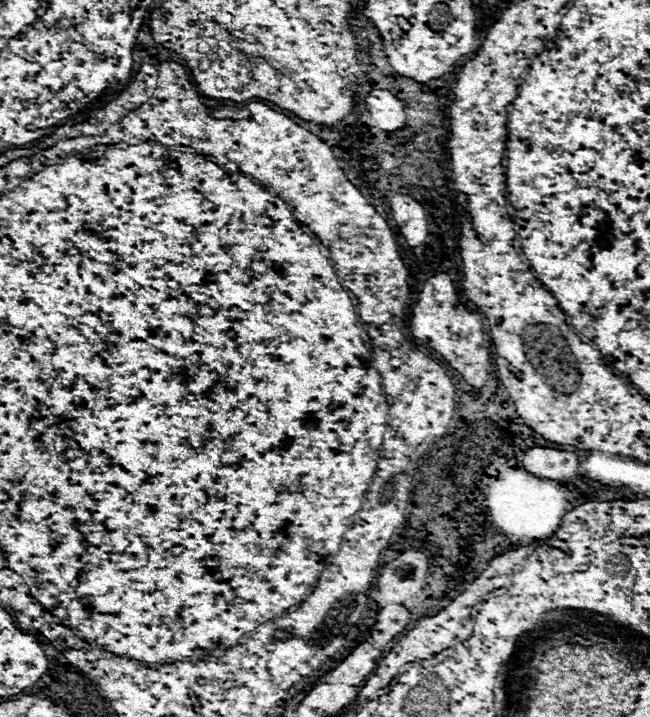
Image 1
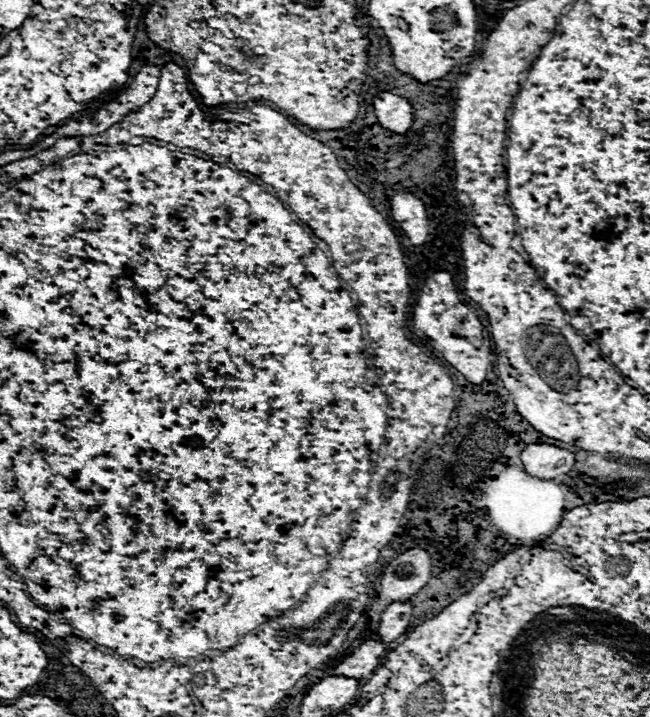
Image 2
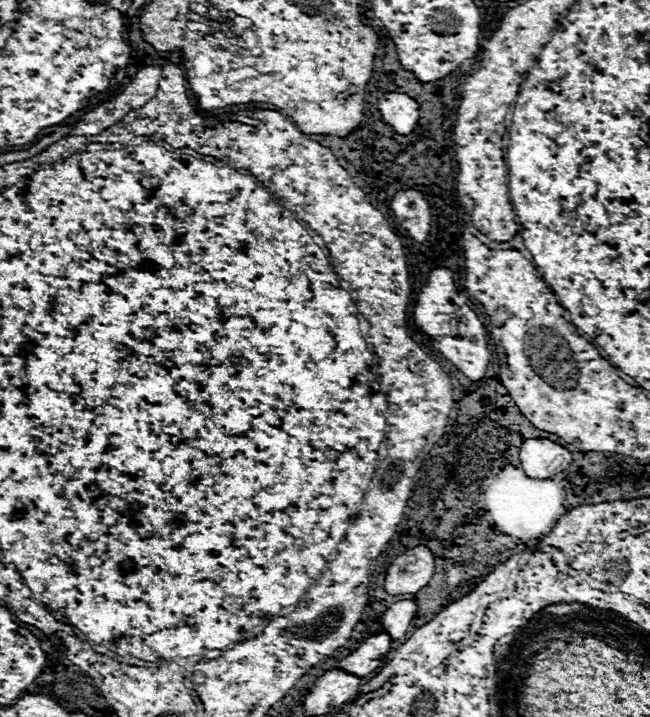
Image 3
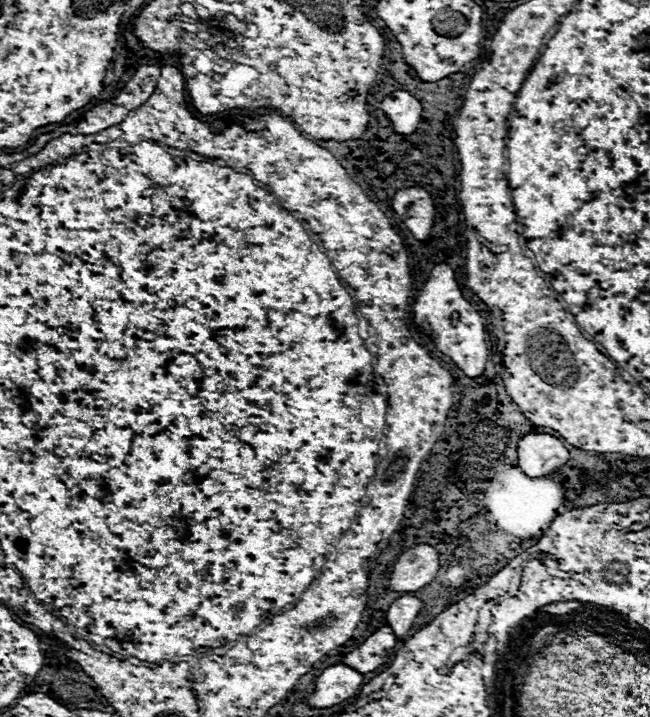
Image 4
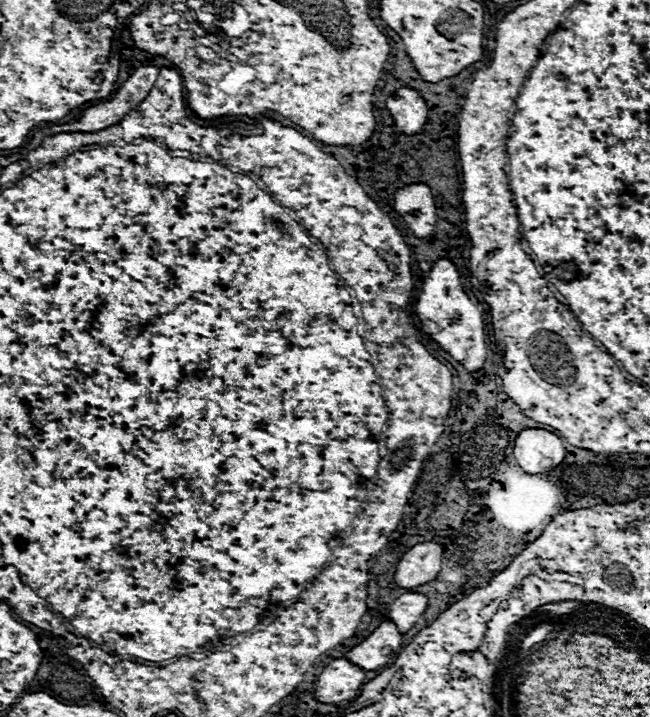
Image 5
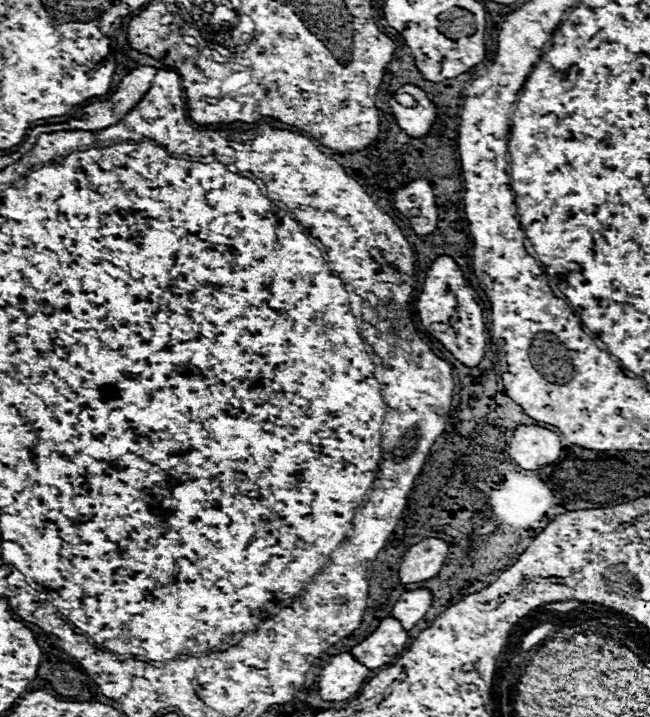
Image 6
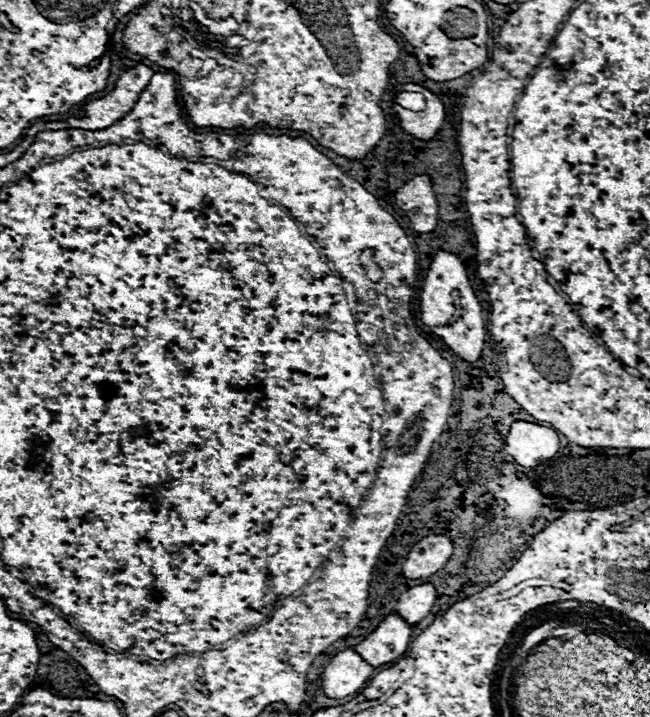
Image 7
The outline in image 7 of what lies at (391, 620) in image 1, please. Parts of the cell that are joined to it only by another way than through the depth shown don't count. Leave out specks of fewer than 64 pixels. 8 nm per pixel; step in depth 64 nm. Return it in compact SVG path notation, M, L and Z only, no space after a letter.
M426 582L426 584L420 584L420 586L406 590L398 600L396 612L408 624L416 624L426 618L426 614L432 610L434 602L436 602L436 588L434 588L434 584Z

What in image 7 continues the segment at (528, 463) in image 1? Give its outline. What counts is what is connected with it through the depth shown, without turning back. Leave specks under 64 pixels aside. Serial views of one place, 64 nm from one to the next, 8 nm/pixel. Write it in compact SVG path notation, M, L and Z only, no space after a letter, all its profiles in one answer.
M516 420L512 422L506 438L506 452L520 466L538 466L558 452L558 434L552 428Z

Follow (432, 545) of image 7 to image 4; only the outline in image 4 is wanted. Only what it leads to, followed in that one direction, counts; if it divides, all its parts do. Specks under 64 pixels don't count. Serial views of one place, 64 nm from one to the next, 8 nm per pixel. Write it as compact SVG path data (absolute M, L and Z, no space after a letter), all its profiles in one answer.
M418 544L406 550L390 574L390 590L416 592L434 580L440 568L440 554L430 544Z

